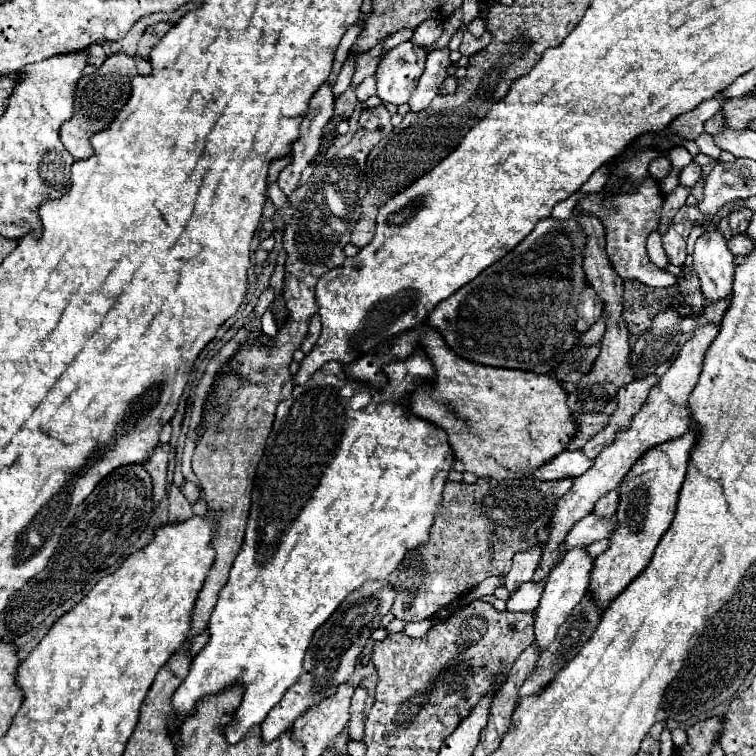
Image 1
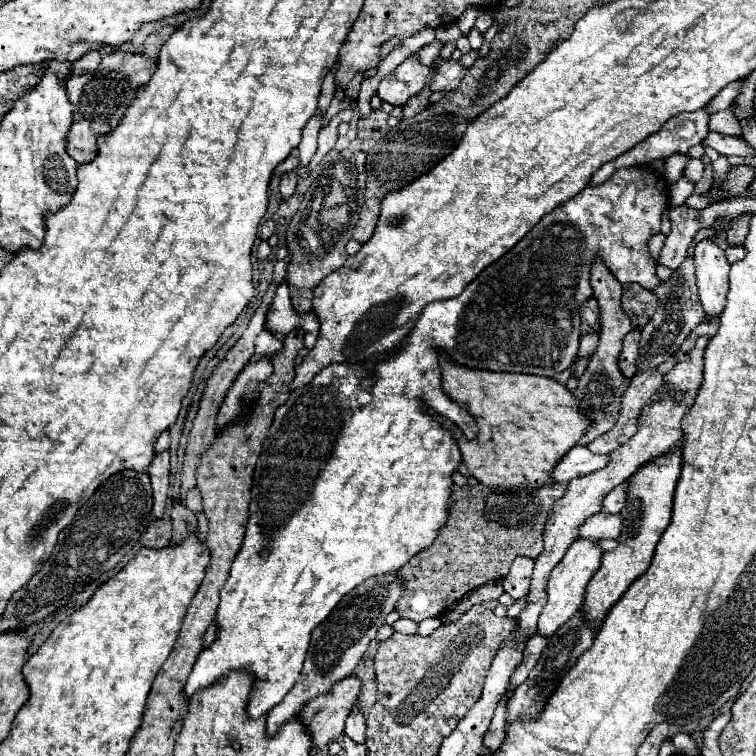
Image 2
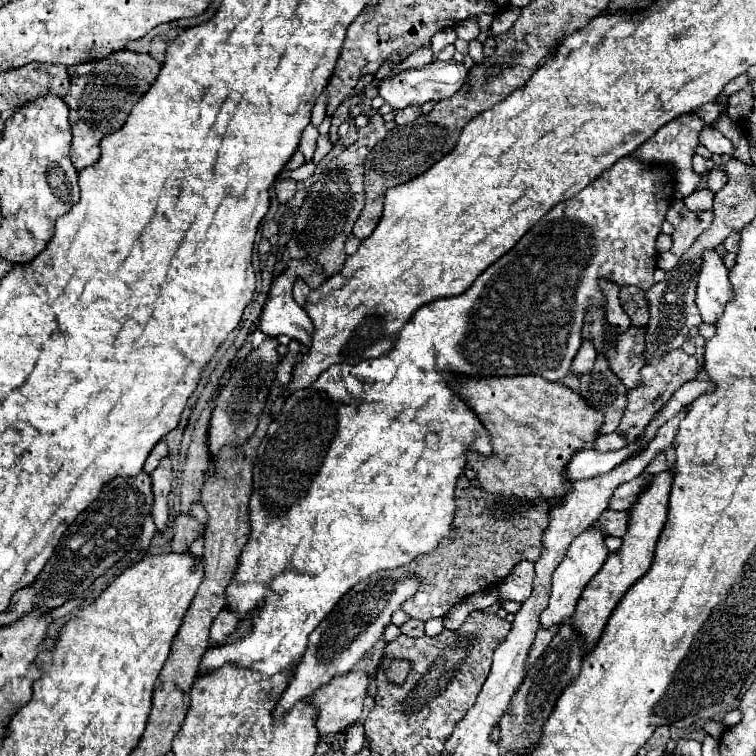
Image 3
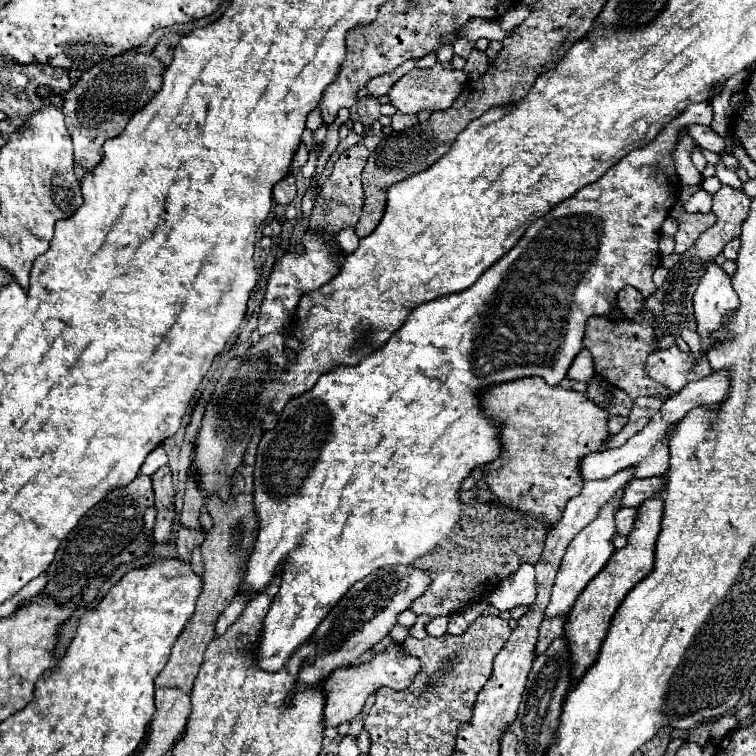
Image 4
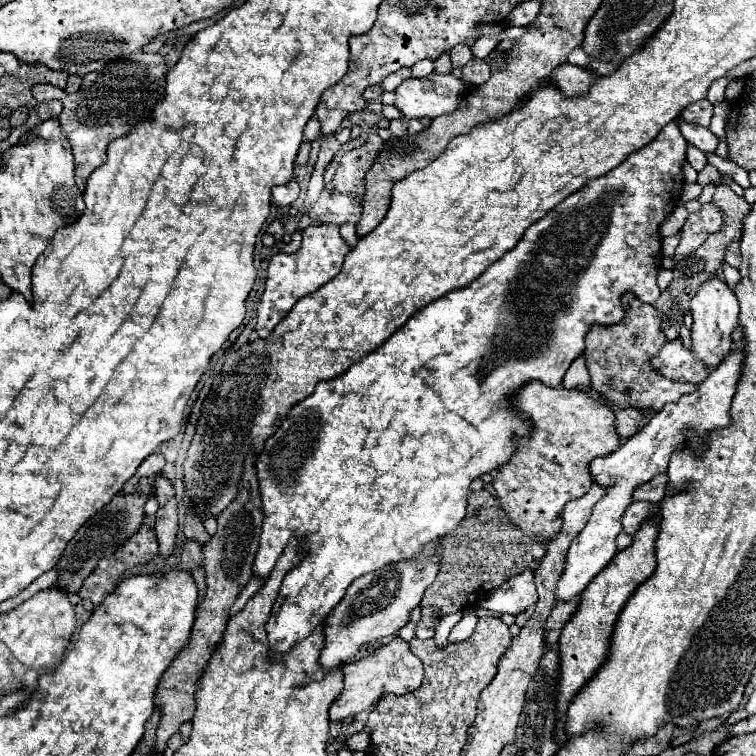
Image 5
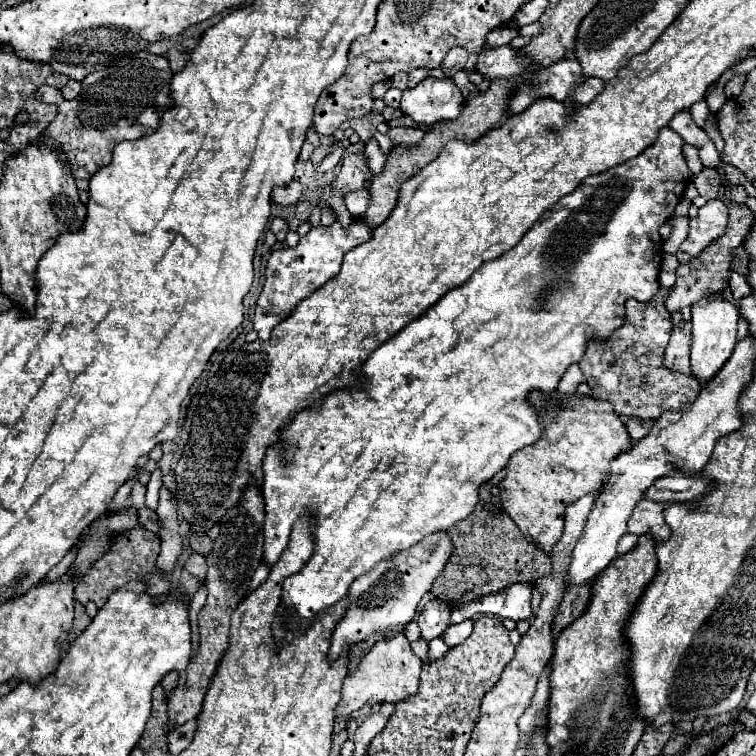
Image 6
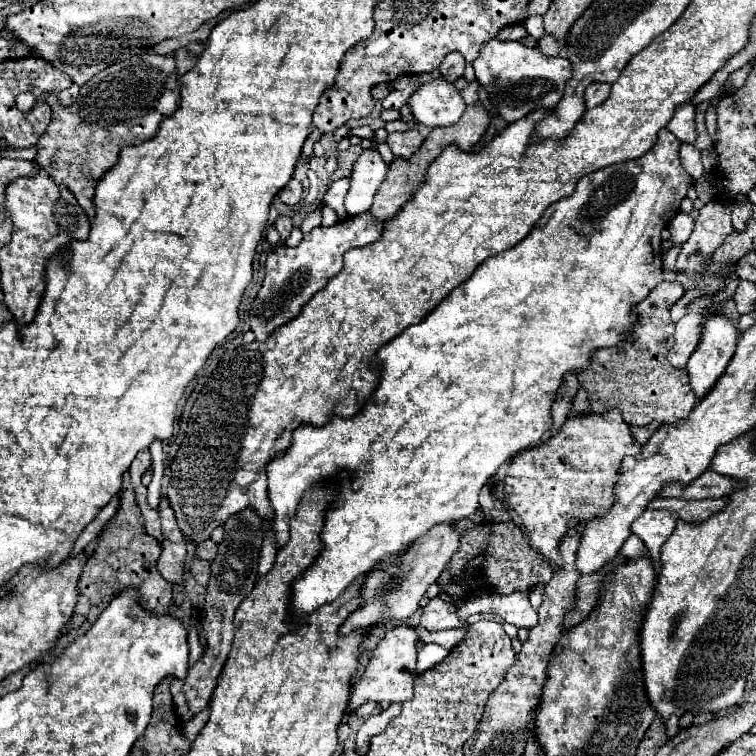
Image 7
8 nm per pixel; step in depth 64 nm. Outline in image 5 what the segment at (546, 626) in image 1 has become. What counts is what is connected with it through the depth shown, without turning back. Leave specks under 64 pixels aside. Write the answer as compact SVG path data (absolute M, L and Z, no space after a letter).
M740 352L730 354L718 368L710 372L710 376L698 384L696 392L684 394L678 402L666 404L660 412L652 416L652 420L640 428L634 436L630 436L624 444L620 444L618 450L598 456L590 462L590 474L592 478L608 488L608 494L598 502L598 510L592 512L590 522L584 526L584 530L574 538L570 544L570 550L566 554L566 564L564 572L556 584L556 604L564 604L578 596L588 582L614 558L618 552L616 548L616 536L622 532L620 526L620 516L630 504L630 496L634 488L646 480L652 480L658 474L664 474L668 470L668 460L676 448L684 446L684 436L682 430L692 426L700 436L708 436L714 428L730 424L728 418L728 408L732 402L732 396L736 392L736 382L740 378Z

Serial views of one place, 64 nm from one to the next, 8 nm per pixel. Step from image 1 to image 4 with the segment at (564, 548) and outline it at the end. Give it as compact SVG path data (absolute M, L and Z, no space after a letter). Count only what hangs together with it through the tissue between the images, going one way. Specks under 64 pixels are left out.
M620 508L614 514L614 524L616 524L616 532L626 536L632 530L634 524L634 516L636 516L636 508Z

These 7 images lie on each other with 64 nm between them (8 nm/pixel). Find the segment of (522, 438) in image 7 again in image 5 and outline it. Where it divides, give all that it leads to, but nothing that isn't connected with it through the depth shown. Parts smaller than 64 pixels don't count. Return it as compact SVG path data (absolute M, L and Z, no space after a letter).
M678 118L672 120L670 124L666 124L666 128L662 128L662 132L656 136L654 142L650 142L648 146L644 146L638 152L632 152L614 170L610 170L608 174L604 174L596 180L586 182L578 192L570 194L566 200L562 200L558 206L554 206L544 218L534 222L524 232L520 242L510 252L506 252L496 264L490 264L490 268L486 268L486 272L482 272L472 284L430 302L422 310L416 310L414 316L410 316L410 320L394 336L390 336L378 350L364 356L360 362L352 364L344 374L340 374L332 380L320 382L308 398L304 398L302 402L294 404L294 408L290 408L290 412L280 422L276 432L264 442L264 446L256 458L256 470L258 470L256 476L258 476L264 524L262 524L262 534L260 534L260 548L258 548L254 564L252 564L252 574L256 578L268 578L276 560L280 558L282 550L290 544L290 540L296 540L298 544L306 546L302 560L292 570L288 570L288 574L284 576L279 596L271 612L272 616L266 622L268 646L270 646L268 660L270 662L276 662L294 644L298 644L300 640L310 636L310 632L314 632L314 628L328 616L328 612L334 608L334 604L338 604L338 600L342 600L342 596L346 594L346 588L356 578L360 578L368 572L374 572L378 568L382 568L384 564L394 564L394 562L416 558L426 548L426 544L434 544L434 542L442 540L446 534L450 534L458 526L462 516L466 516L466 500L470 494L470 490L468 490L470 482L486 472L492 472L506 460L510 460L512 448L516 446L514 436L524 436L530 432L530 422L522 414L512 410L512 406L508 402L508 398L522 384L526 384L530 380L540 380L546 386L560 386L570 364L584 352L584 336L590 330L590 326L592 324L610 326L610 324L618 324L622 320L624 310L620 304L620 296L624 292L634 292L640 302L654 302L660 296L658 284L656 284L656 272L662 264L662 252L660 252L662 238L660 238L658 228L664 222L664 218L676 208L680 194L682 194L682 186L684 186L682 164L686 160L684 152L686 152L688 142L680 134L678 124L680 124Z

